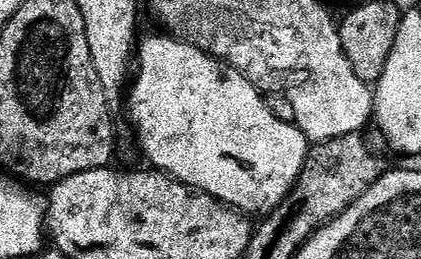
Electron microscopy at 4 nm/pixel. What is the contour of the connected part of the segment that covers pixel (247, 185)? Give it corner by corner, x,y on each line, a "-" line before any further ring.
159,37
139,43
134,81
126,94
141,152
160,173
169,174
182,185
224,202
245,216
271,214
286,200
302,172
310,149
308,137
291,121
283,122
264,103
265,95
237,70
176,38

